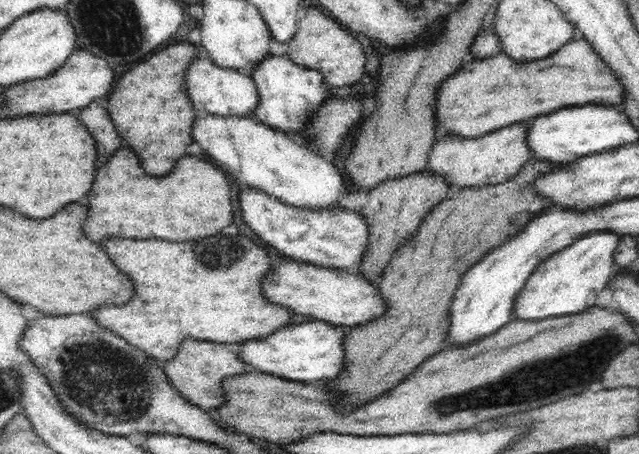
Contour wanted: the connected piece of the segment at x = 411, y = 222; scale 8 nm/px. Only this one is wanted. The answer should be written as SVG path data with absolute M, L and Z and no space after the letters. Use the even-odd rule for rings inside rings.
M427 168L419 173L388 179L369 190L368 199L360 211L368 223L368 246L356 272L372 279L375 274L383 272L399 246L415 235L423 218L446 198L448 189L448 181L428 172Z

